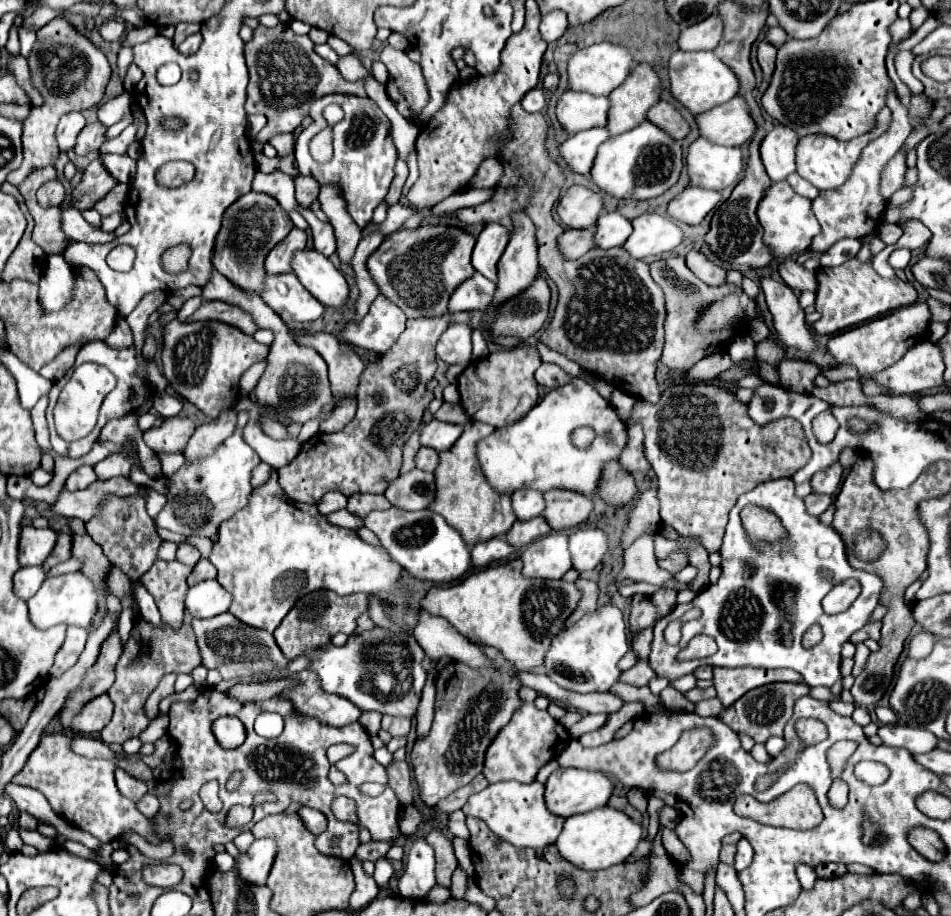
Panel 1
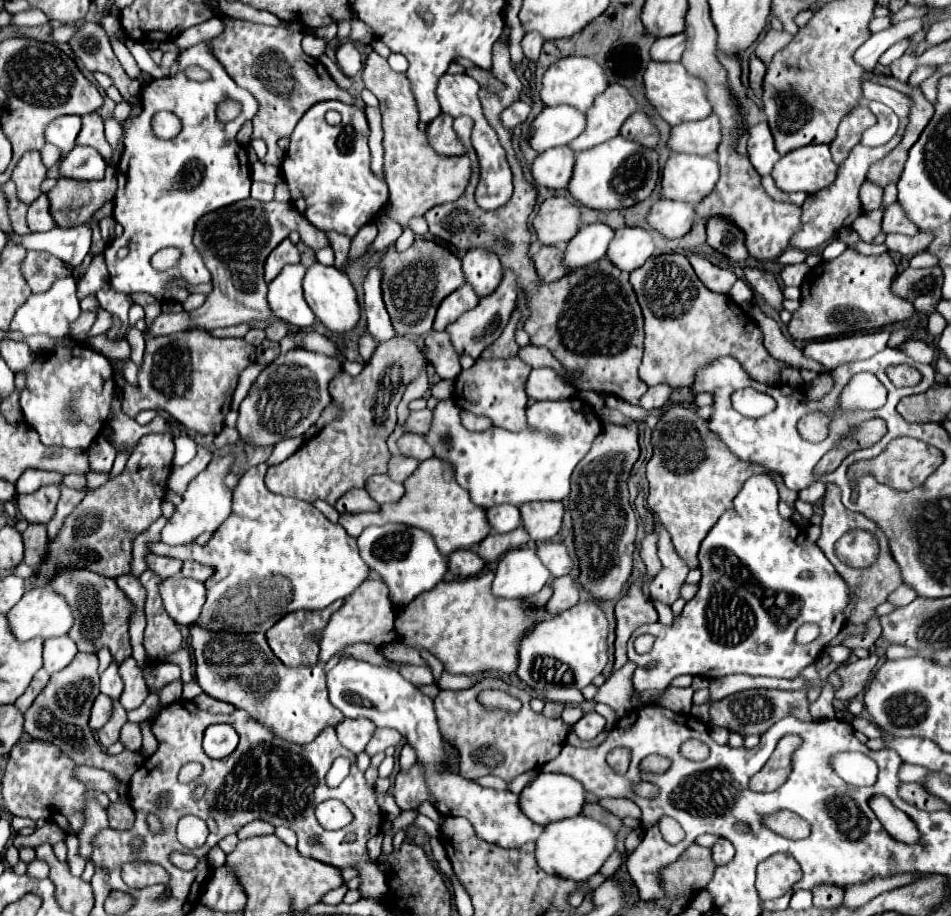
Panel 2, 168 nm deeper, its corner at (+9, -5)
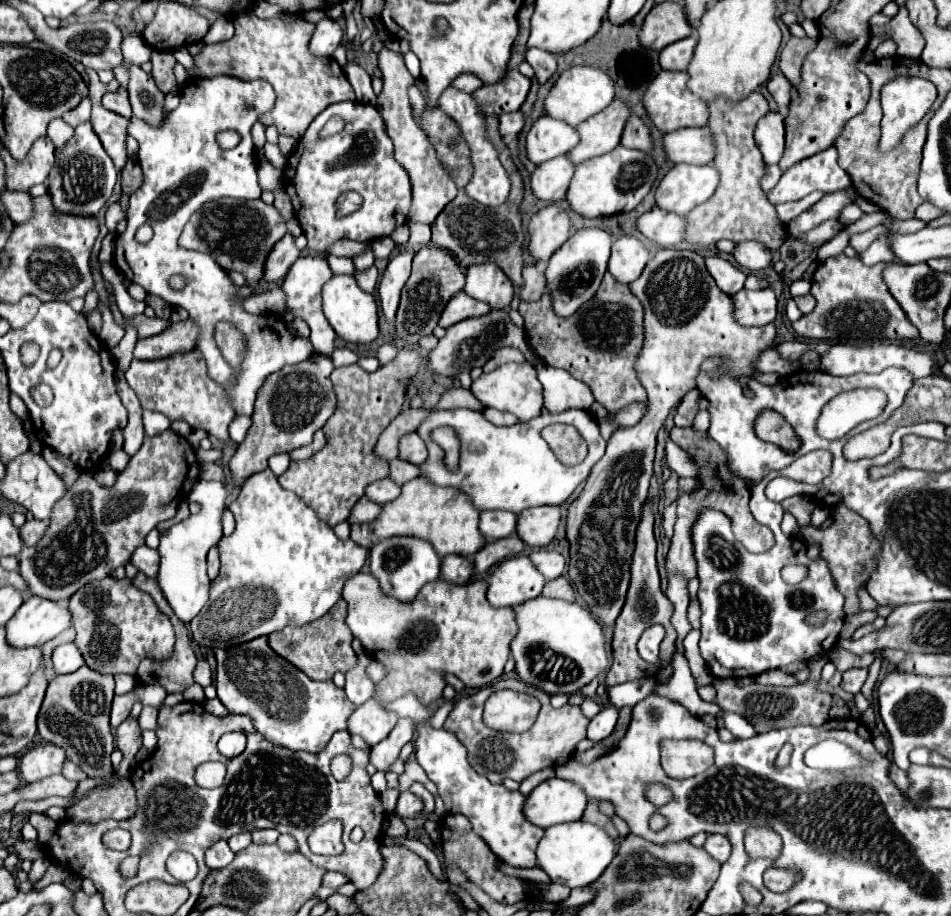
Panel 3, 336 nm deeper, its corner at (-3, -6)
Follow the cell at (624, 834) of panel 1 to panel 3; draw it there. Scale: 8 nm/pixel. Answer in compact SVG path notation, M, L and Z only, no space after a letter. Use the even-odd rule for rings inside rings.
M578 820L546 828L546 834L538 844L536 856L538 856L538 866L550 876L552 882L564 884L568 888L578 888L578 886L588 886L602 876L602 872L616 856L616 844L600 826Z

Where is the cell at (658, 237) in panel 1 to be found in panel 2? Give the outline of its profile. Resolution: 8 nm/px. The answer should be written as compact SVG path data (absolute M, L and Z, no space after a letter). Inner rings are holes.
M624 227L614 233L608 245L606 257L612 265L630 273L644 265L644 261L654 253L654 237L650 231L640 227Z

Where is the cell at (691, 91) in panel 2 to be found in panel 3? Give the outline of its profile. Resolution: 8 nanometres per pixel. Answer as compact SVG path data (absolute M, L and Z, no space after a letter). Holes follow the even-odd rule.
M662 70L650 90L646 90L644 94L644 106L652 118L652 122L656 124L658 130L662 132L674 132L678 128L688 128L688 126L706 126L708 124L708 104L706 100L702 100L700 96L696 96L690 88L688 88L688 74L686 72L670 72L670 70Z

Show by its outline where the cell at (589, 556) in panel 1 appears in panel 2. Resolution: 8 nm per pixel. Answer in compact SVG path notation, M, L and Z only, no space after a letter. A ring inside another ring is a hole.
M538 543L538 553L540 553L540 561L544 561L544 565L548 567L548 571L554 577L562 577L568 575L572 571L572 567L576 567L576 559L572 559L566 551L566 547L562 543Z

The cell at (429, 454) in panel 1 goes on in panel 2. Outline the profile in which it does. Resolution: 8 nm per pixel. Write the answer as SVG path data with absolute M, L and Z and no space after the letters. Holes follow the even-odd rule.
M392 455L388 463L390 463L388 465L388 477L392 477L392 481L396 481L396 483L402 483L418 467L416 459L410 459L404 455Z

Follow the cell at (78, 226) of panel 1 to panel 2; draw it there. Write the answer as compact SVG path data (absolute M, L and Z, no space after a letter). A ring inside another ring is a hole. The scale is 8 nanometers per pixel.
M40 195L36 201L30 203L28 213L26 213L26 221L32 231L48 231L48 229L56 227L50 217L50 205L48 205L46 195Z

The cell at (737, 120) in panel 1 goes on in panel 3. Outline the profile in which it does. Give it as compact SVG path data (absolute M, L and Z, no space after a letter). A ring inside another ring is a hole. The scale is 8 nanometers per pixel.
M708 126L680 128L664 136L664 150L668 160L686 164L710 164L716 156L714 136Z

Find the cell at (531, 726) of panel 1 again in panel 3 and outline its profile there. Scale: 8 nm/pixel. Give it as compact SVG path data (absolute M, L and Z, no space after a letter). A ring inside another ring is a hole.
M500 678L490 686L484 686L472 694L464 694L454 702L454 708L450 712L450 716L444 722L444 728L454 732L458 736L458 740L466 746L468 750L468 762L472 764L472 768L486 776L492 784L500 784L504 778L512 778L516 782L522 782L524 778L528 778L530 774L550 766L558 766L568 762L568 758L574 754L576 744L580 740L586 738L586 726L588 726L588 718L580 712L578 706L562 706L558 710L554 710L550 706L550 696L544 694L542 690L536 690L534 686L528 686L526 682L520 682L518 678ZM498 688L512 688L512 690L522 690L526 694L534 694L540 704L542 710L538 714L538 720L534 722L534 726L526 732L520 734L512 734L512 732L498 732L498 730L490 730L484 722L482 722L482 708L486 702L486 696L490 696L494 690Z

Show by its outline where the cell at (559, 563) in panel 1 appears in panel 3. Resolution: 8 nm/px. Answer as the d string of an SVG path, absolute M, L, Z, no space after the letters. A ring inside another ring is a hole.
M528 556L504 560L488 580L488 600L492 606L518 606L542 594L546 578Z

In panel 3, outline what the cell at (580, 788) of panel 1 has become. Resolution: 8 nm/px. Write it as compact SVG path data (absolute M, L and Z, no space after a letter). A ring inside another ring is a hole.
M548 778L538 784L524 804L524 816L534 826L550 828L562 822L580 820L586 808L588 796L580 786L568 780Z

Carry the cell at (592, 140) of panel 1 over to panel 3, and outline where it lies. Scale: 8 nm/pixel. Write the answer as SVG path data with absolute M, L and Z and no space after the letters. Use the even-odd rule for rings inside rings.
M556 156L538 164L532 172L532 192L542 200L564 200L574 170L576 164L568 156Z

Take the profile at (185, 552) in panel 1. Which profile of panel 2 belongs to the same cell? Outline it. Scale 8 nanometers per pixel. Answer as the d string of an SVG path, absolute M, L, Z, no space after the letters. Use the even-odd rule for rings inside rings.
M152 553L146 557L146 563L148 563L148 569L154 571L156 575L160 575L160 577L178 575L180 569L182 569L182 561L170 559L170 557L158 557L158 555L152 555Z

